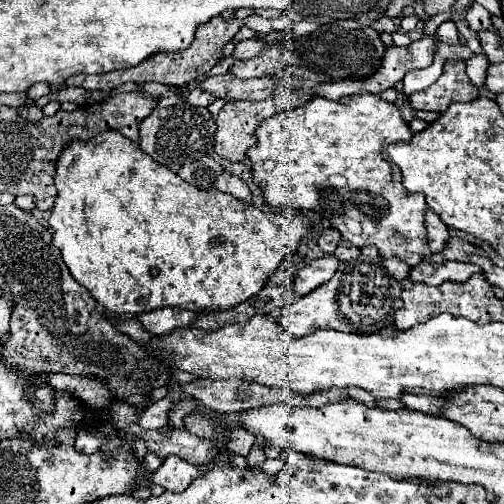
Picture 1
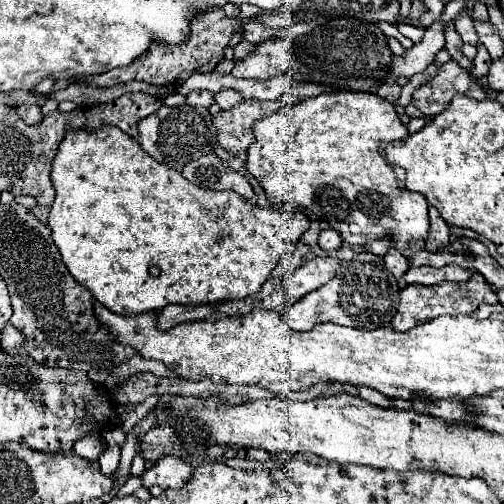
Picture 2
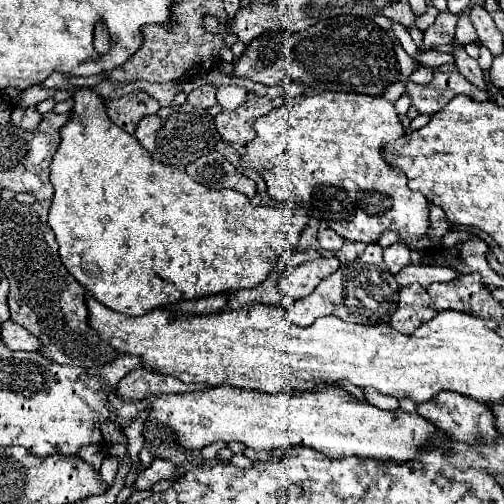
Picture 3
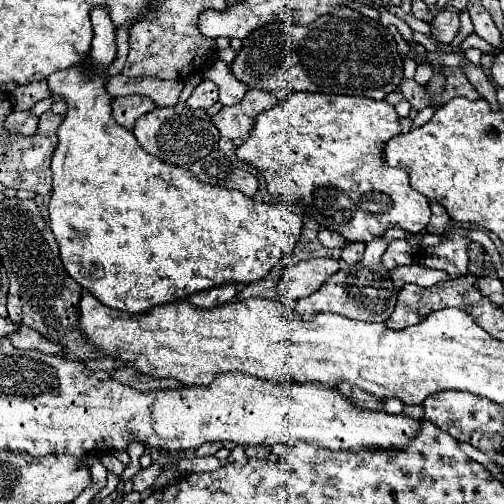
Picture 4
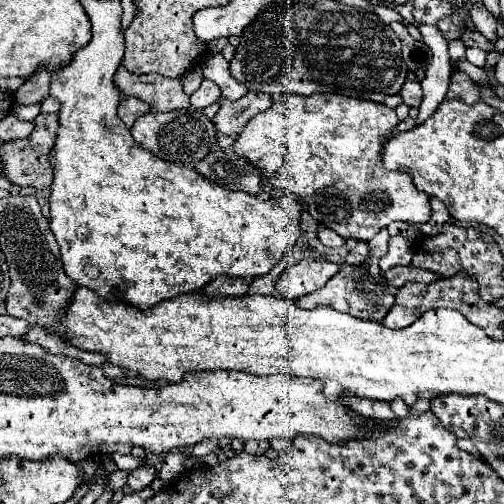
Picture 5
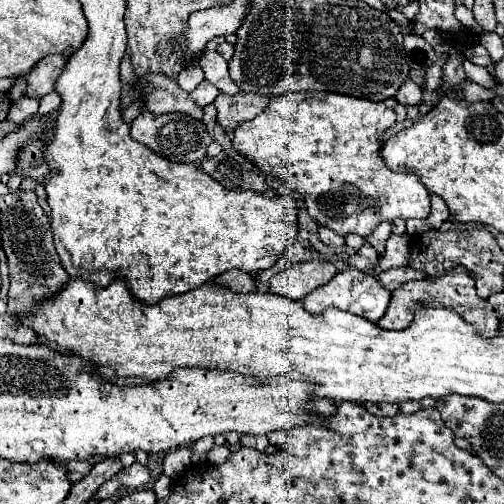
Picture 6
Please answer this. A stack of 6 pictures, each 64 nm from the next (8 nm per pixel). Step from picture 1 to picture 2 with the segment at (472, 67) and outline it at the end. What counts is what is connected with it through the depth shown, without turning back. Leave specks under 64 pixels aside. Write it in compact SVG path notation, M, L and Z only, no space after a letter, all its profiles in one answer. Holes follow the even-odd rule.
M478 44L478 54L474 58L474 70L472 70L472 74L476 78L486 76L488 74L488 68L490 68L490 62L492 62L492 58L488 56L488 50L482 44Z

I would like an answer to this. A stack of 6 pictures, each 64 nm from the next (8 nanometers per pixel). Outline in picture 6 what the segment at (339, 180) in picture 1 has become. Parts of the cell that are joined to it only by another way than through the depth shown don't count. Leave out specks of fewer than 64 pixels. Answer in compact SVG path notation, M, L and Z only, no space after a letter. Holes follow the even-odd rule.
M325 91L286 92L272 98L268 108L256 118L238 124L232 136L232 146L242 156L252 160L264 174L282 168L286 172L274 172L288 180L288 186L300 192L306 200L308 214L322 226L334 230L340 236L360 234L368 236L380 220L392 222L394 218L424 218L430 212L430 192L416 174L392 172L382 158L382 134L396 122L394 110L384 102L370 102L364 98L352 98L344 94Z

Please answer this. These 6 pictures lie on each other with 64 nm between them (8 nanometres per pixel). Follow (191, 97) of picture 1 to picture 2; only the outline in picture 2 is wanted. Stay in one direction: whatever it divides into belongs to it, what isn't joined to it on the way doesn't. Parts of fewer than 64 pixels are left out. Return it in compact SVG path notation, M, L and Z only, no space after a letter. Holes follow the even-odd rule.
M196 90L196 92L190 92L186 96L186 102L192 104L192 106L204 106L204 108L210 108L214 104L214 94L208 92L208 90Z

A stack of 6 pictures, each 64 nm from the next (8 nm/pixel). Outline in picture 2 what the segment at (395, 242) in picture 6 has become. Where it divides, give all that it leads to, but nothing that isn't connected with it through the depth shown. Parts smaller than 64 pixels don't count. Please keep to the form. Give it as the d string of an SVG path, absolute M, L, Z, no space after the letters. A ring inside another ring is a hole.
M390 248L390 250L386 252L384 264L386 264L386 268L388 268L396 278L400 278L400 276L410 268L410 266L408 266L408 260L404 260L404 256L402 256L402 252L400 252L398 248Z

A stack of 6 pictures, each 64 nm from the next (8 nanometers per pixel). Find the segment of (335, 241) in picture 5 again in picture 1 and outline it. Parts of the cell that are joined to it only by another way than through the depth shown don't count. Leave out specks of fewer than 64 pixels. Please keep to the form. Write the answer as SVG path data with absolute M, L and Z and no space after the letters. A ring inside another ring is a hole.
M326 228L318 238L318 246L320 246L320 250L324 254L334 254L340 240L342 240L342 236L340 236L340 232L336 228Z

